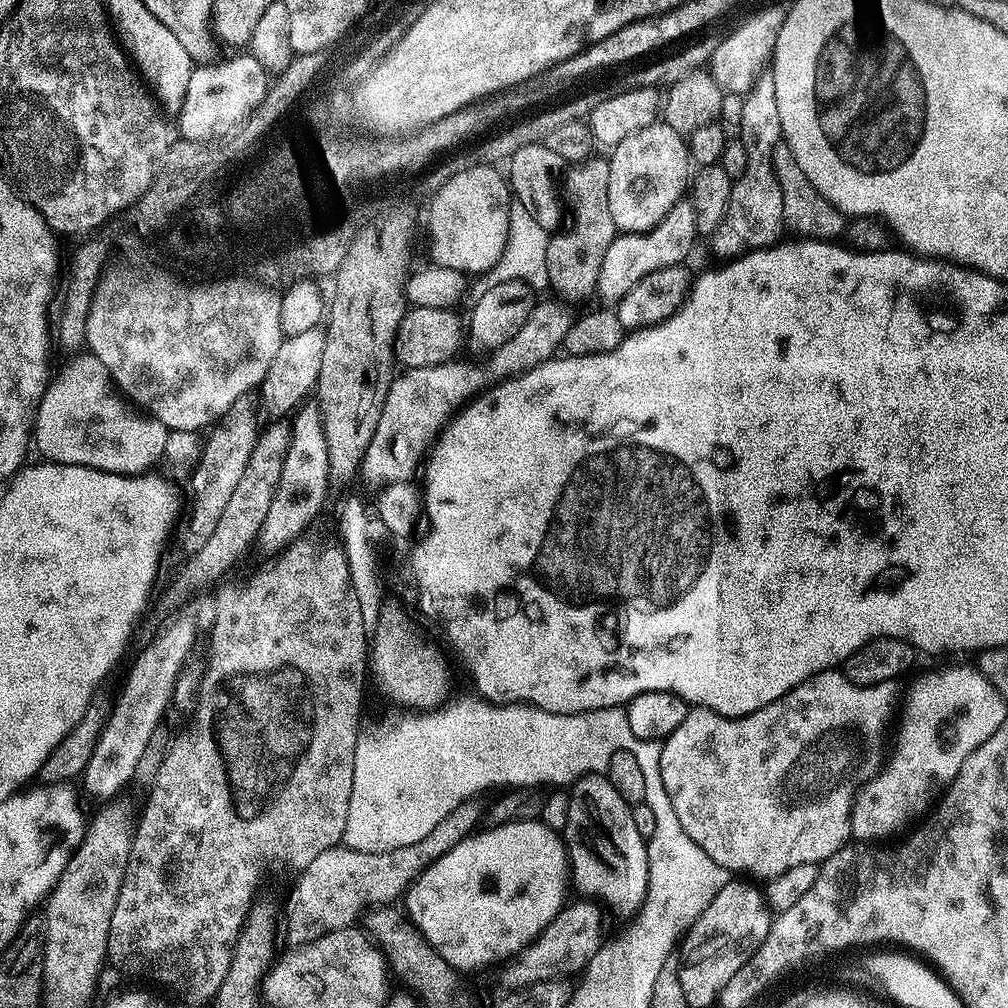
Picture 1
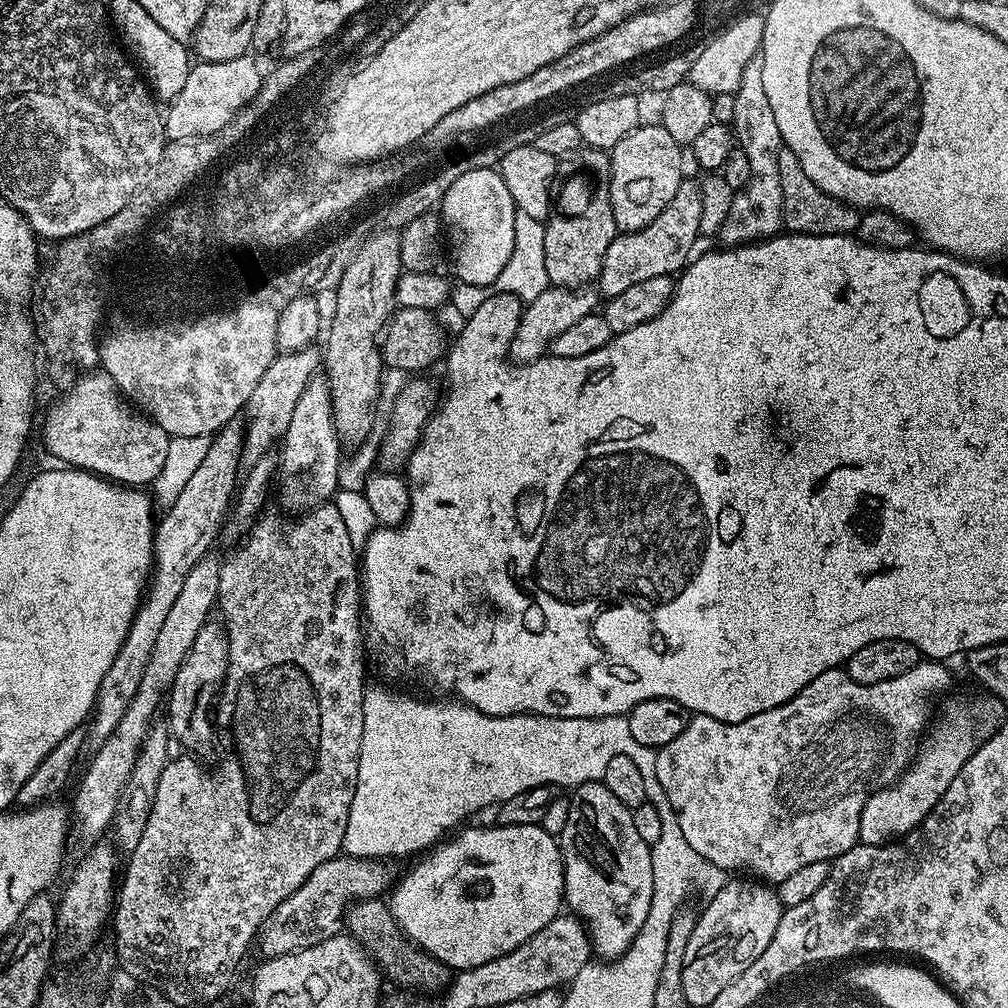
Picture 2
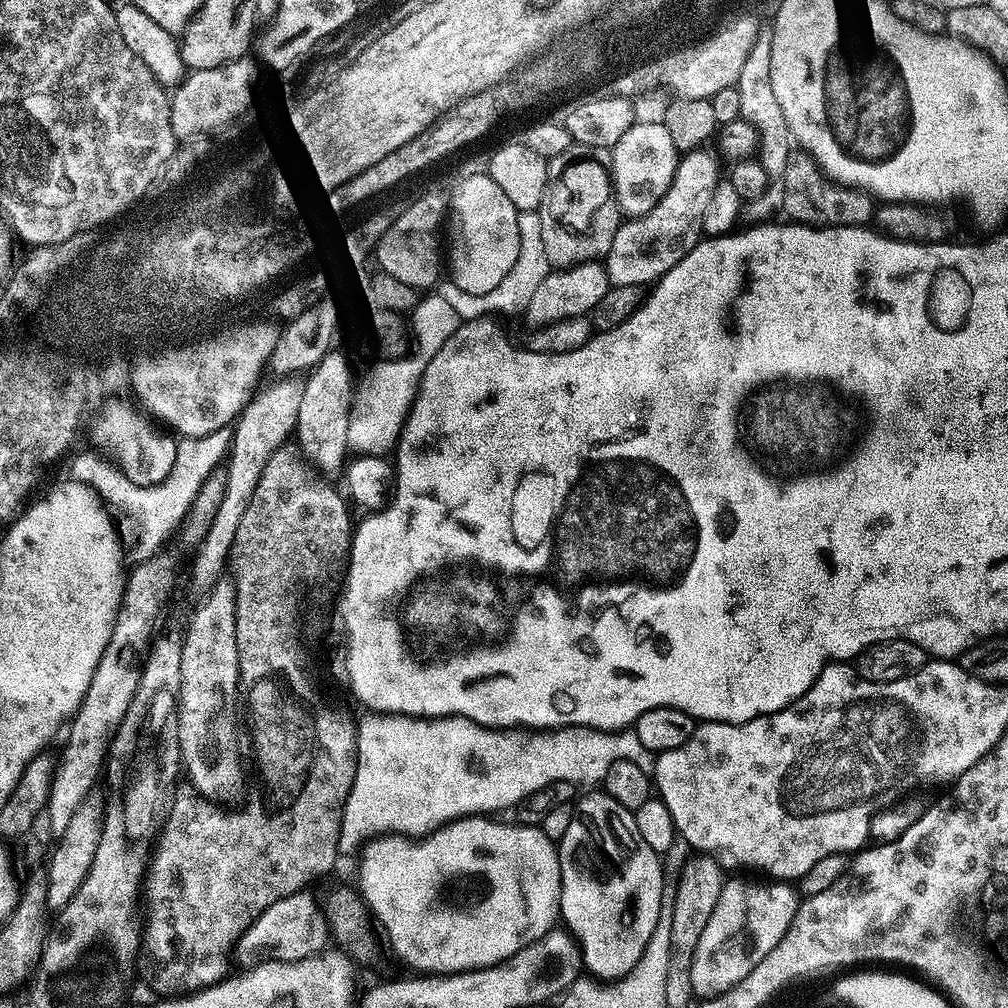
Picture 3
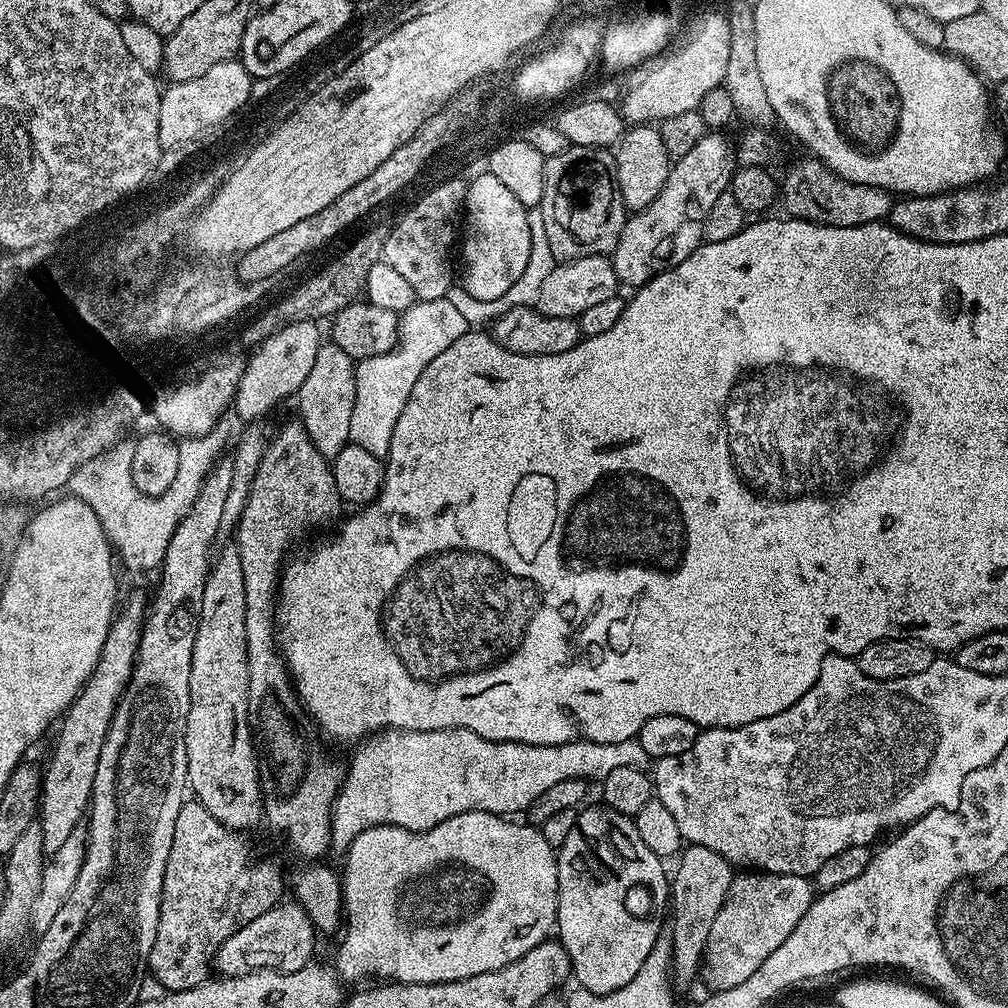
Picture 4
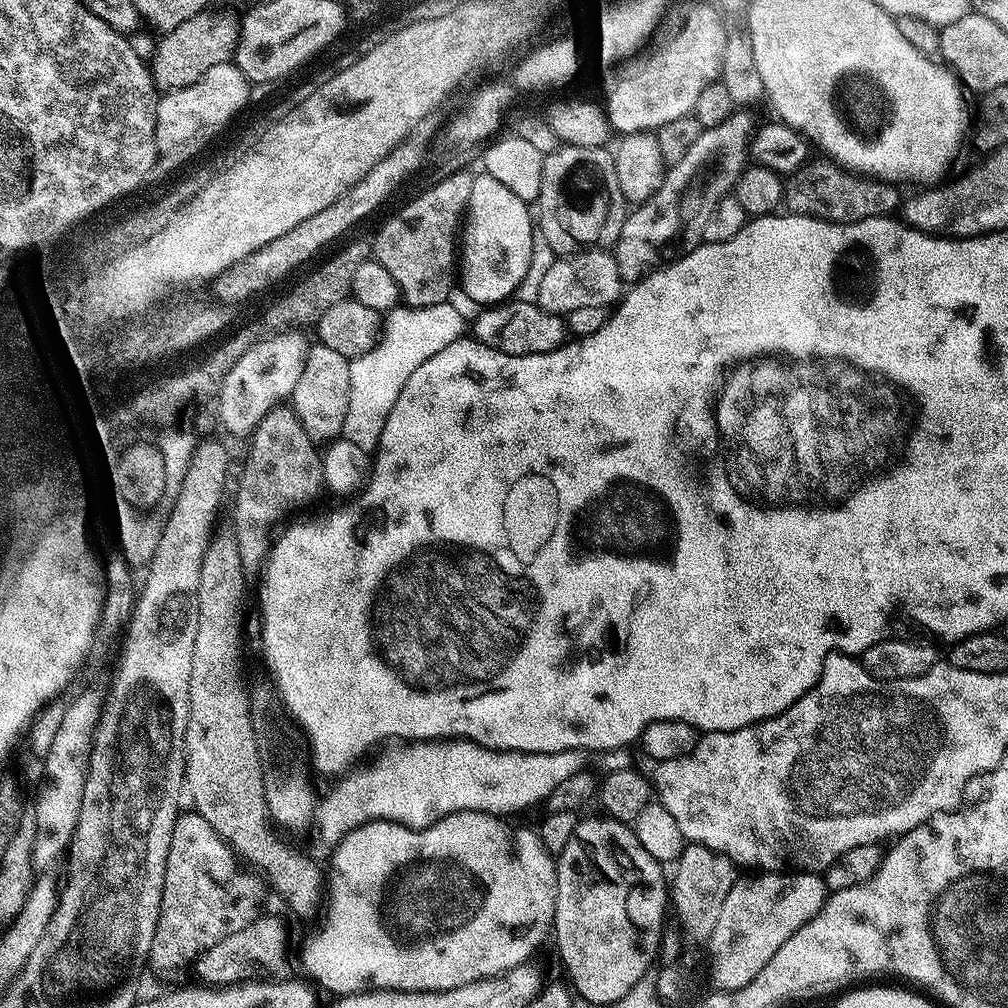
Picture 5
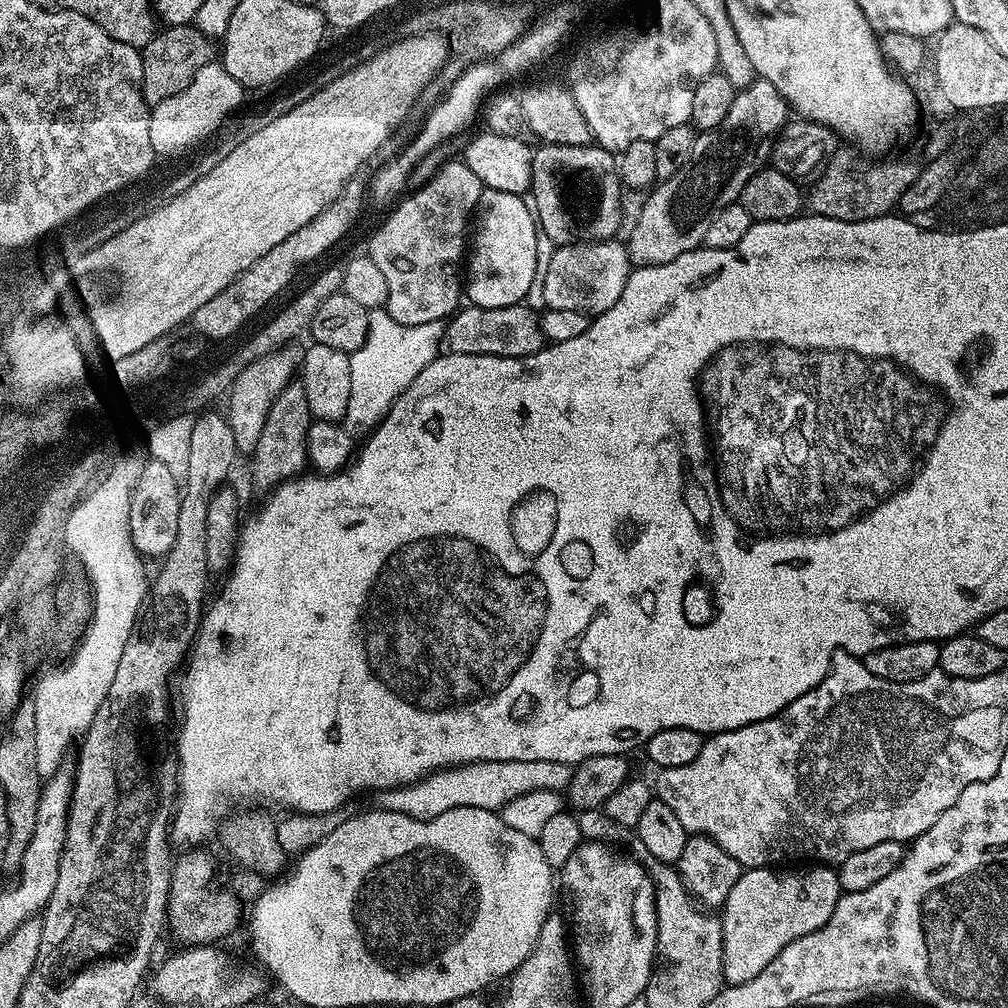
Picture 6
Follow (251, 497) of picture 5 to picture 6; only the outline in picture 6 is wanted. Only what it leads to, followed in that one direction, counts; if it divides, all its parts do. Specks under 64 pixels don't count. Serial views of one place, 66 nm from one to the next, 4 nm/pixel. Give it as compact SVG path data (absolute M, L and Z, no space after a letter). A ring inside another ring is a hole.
M292 382L281 390L269 406L269 416L262 427L261 437L254 441L252 452L252 480L265 490L291 480L305 471L308 461L308 426L310 413L306 402L306 390Z

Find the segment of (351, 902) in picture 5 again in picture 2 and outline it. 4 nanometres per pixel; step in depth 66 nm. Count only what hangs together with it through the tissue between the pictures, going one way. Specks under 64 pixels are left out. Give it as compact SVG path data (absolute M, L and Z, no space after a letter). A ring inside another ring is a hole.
M502 824L491 827L468 828L461 836L454 837L449 844L441 843L435 849L437 852L433 854L432 860L422 861L413 872L406 873L401 880L399 877L390 892L390 897L392 896L392 900L390 899L392 913L398 922L398 926L402 931L407 932L408 939L413 944L417 944L422 951L429 952L434 958L441 960L442 963L448 965L449 969L452 970L482 966L486 962L494 962L494 958L502 958L507 952L522 946L522 942L526 942L531 936L538 934L538 930L542 930L542 926L546 926L555 916L561 915L562 912L564 860L560 857L560 846L557 837L551 836L539 824L531 824L530 826L506 826Z

